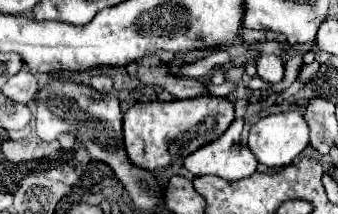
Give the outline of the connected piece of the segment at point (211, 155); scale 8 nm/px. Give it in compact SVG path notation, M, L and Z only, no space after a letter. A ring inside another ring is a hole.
M238 118L216 142L202 146L184 158L184 168L194 176L214 174L226 180L242 180L256 172L256 158L240 144L244 120Z

